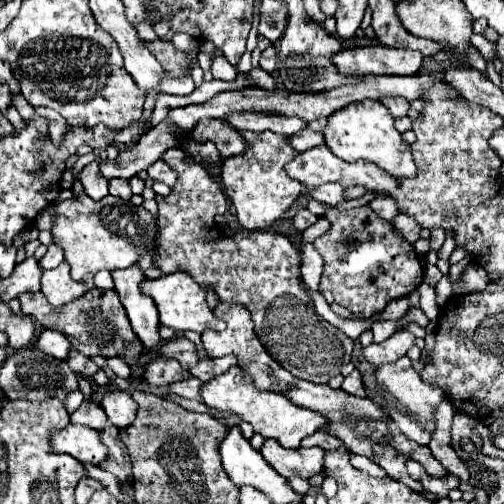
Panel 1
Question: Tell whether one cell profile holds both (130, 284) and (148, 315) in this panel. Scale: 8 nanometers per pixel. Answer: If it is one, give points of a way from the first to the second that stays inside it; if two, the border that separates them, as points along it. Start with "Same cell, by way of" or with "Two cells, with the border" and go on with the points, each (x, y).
Same cell, by way of (135, 301)

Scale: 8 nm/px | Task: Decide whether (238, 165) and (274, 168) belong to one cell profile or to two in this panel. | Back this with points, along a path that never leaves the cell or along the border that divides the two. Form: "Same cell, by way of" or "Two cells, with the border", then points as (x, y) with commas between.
Same cell, by way of (259, 177)

